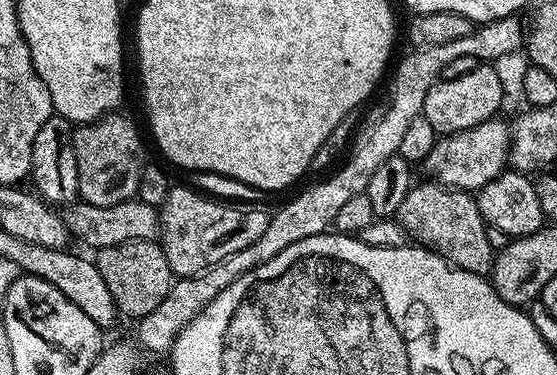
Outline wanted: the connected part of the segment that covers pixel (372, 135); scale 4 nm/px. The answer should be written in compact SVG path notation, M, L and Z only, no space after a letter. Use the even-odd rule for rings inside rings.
M518 16L506 17L500 21L491 21L487 25L478 26L465 39L456 39L453 43L441 43L441 47L416 48L415 53L407 53L399 61L395 69L395 78L391 81L391 102L387 110L375 121L375 126L368 133L361 131L354 134L349 145L351 154L347 162L336 171L332 177L303 189L292 201L287 201L276 213L272 212L267 218L265 232L257 243L249 243L242 251L233 251L233 255L225 255L221 263L213 263L205 271L195 277L181 277L172 284L169 295L157 303L149 315L138 318L139 341L151 353L166 354L177 335L188 325L202 309L207 306L229 283L233 283L241 275L253 271L253 267L269 263L273 255L281 255L285 247L293 247L293 243L301 243L301 239L309 239L318 233L326 233L334 226L337 219L337 210L344 205L353 195L366 193L369 179L373 179L377 167L385 163L385 159L396 156L401 147L401 138L405 130L411 126L413 119L423 116L425 95L429 95L429 87L433 87L448 72L447 69L454 61L462 57L479 57L480 62L495 63L498 57L507 57L524 48L525 25L519 22Z

